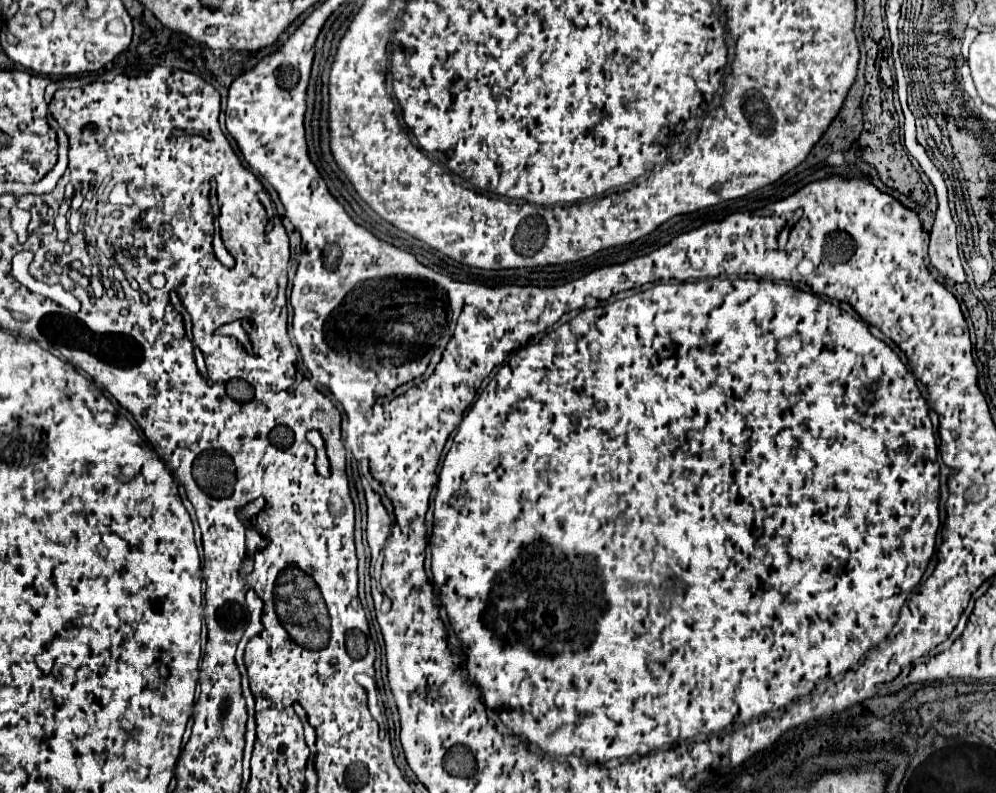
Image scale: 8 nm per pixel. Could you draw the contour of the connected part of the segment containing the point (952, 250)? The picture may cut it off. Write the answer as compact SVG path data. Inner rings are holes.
M906 117L906 123L904 123L904 145L908 149L908 153L920 163L922 171L928 175L928 179L932 181L934 189L936 189L936 195L938 195L938 211L936 211L936 217L934 217L934 227L930 231L930 263L944 275L944 277L950 277L954 279L956 283L964 283L966 281L966 273L962 269L962 259L960 259L960 251L958 251L958 241L956 241L956 223L950 215L950 209L948 209L948 190L943 176L940 175L940 171L934 167L934 163L930 161L930 157L926 155L926 149L916 141L916 125L914 125L914 117Z

